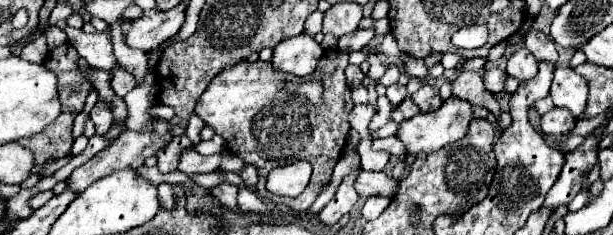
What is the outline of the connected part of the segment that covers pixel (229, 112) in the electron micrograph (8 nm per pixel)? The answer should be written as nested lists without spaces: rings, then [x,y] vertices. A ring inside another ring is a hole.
[[[339,48],[325,50],[319,60],[317,72],[307,78],[323,80],[323,108],[315,108],[305,96],[291,96],[283,88],[283,82],[299,82],[301,78],[281,74],[273,70],[271,62],[261,60],[255,64],[243,62],[235,68],[219,72],[199,98],[195,112],[203,118],[203,122],[211,126],[215,134],[223,136],[229,150],[237,150],[235,154],[243,162],[253,164],[259,170],[257,192],[261,198],[267,198],[271,202],[283,202],[291,206],[293,212],[305,212],[315,202],[321,188],[329,182],[333,168],[347,144],[347,134],[351,130],[347,116],[353,108],[353,100],[351,88],[347,86],[343,74],[349,64],[347,60],[347,52],[341,52]],[[297,160],[307,160],[313,166],[307,190],[303,190],[303,194],[297,198],[279,198],[269,194],[265,190],[267,174],[277,166],[285,166]]]

